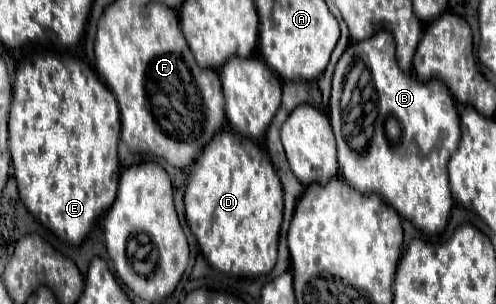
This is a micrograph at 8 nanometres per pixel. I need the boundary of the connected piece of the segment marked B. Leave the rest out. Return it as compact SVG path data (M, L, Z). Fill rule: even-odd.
M374 34L364 42L354 42L342 54L334 78L330 98L330 124L338 144L338 164L342 178L360 194L376 194L384 204L392 206L402 218L410 220L424 234L440 234L446 228L452 208L452 192L448 186L448 154L460 142L460 118L448 88L442 82L418 82L412 74L404 74L396 66L390 34Z

